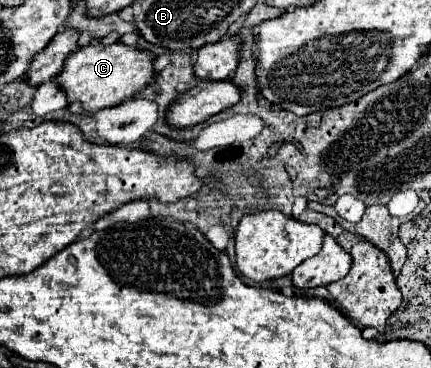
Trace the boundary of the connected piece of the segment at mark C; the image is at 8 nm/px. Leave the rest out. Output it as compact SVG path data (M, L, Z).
M91 42L73 52L71 58L65 60L63 70L55 78L55 82L67 94L69 106L79 102L87 114L95 114L101 108L111 108L133 98L135 92L145 88L153 78L155 78L153 56L149 52L125 46L121 42L109 46L103 46L101 42Z

